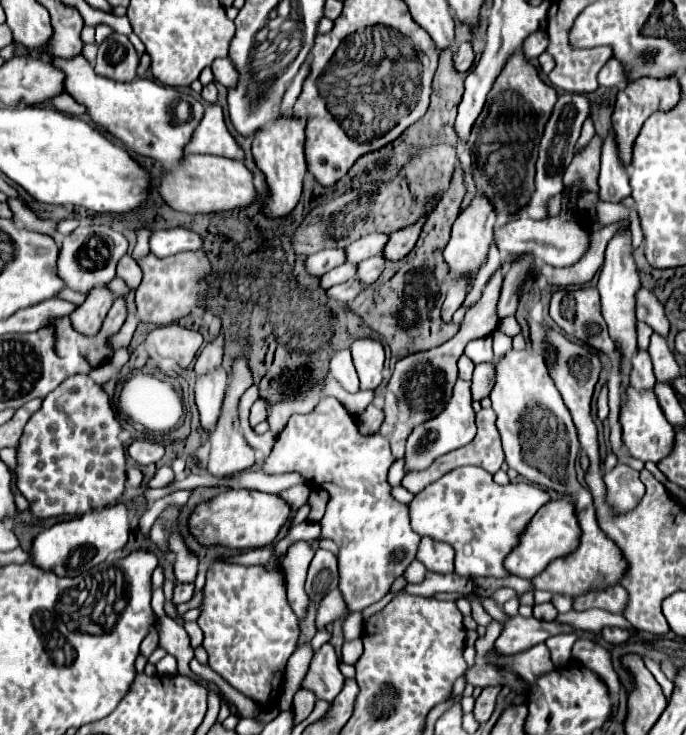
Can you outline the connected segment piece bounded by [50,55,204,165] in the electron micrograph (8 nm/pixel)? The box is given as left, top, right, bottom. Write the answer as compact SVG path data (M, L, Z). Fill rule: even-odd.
M82 55L68 61L66 59L50 59L50 61L66 75L64 91L70 93L78 103L86 105L88 113L98 125L106 127L114 137L118 137L138 155L168 165L180 163L180 159L184 157L184 147L190 143L190 137L198 127L198 121L202 121L202 113L204 113L204 107L194 97L164 87L150 79L134 79L132 83L110 81L106 77L96 75L92 65ZM178 101L186 101L190 105L188 119L184 121L174 121L174 107Z

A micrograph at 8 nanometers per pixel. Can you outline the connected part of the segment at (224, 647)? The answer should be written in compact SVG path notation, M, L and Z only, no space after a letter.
M218 557L208 567L204 599L200 603L198 625L204 631L204 649L208 653L210 669L216 671L236 691L258 703L262 709L274 703L278 685L282 683L286 671L286 663L296 651L300 639L300 621L290 609L284 583L286 581L280 569L266 569L264 565L238 565Z

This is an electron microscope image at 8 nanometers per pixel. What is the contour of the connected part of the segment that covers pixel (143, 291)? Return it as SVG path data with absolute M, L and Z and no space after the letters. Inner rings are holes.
M203 251L178 253L164 259L158 259L150 253L144 259L140 259L138 265L142 267L144 277L140 287L136 289L136 307L144 323L170 325L176 323L180 317L188 315L190 311L194 311L196 307L204 305L204 297L206 297L204 277L210 271L210 263Z

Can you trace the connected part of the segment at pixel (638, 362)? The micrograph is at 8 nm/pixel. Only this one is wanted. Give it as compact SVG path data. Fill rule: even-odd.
M638 349L638 353L634 353L634 361L630 365L630 385L636 389L652 389L656 385L654 367L648 351Z

